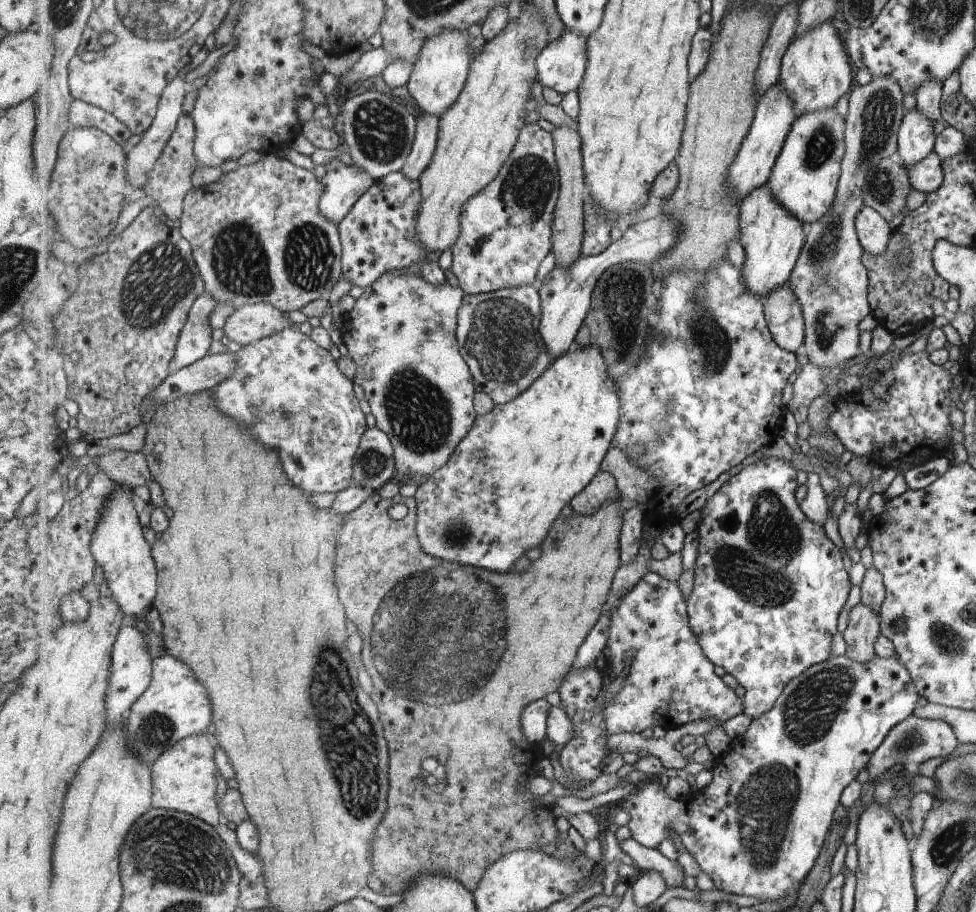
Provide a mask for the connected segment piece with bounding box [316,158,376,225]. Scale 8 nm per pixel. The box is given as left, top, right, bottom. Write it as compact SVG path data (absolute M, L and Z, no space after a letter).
M336 158L326 164L317 164L316 168L321 172L320 181L325 186L325 194L321 198L321 212L333 224L339 225L343 222L355 204L376 183L367 170L354 163L345 165Z

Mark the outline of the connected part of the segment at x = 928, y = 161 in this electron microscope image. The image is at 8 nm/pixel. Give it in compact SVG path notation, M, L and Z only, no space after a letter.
M930 152L923 160L913 164L911 168L902 166L910 186L924 194L935 190L943 180L940 160L935 152Z

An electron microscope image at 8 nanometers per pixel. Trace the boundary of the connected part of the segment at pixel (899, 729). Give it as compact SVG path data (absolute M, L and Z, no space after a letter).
M911 714L887 732L883 744L875 751L867 768L869 782L877 780L888 770L912 772L919 764L927 764L927 760L935 760L935 757L940 756L942 760L947 760L947 756L955 756L955 748L959 748L959 740L950 724L943 720L919 718Z

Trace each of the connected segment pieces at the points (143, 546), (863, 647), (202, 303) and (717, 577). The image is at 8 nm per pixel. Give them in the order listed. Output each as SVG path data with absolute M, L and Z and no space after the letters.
M119 485L109 496L92 541L96 564L101 568L112 591L112 600L126 615L126 622L131 622L135 616L142 620L147 616L149 608L154 606L157 598L159 578L152 546L149 546L149 542L143 538L143 527L131 498L132 493L133 489L130 487Z
M862 600L849 612L844 637L847 640L847 656L857 662L869 662L875 658L875 642L882 635L882 618Z
M205 292L191 308L191 318L182 330L175 358L171 362L171 374L175 373L175 370L180 371L182 368L191 366L209 354L209 348L213 342L213 329L209 324L209 316L215 310L215 306L217 306L217 300Z
M766 456L747 465L708 499L701 510L702 521L697 528L699 545L696 549L693 568L691 568L695 572L693 594L686 601L690 626L698 636L699 644L707 658L710 658L713 664L721 666L745 688L746 694L743 698L745 714L753 718L769 712L777 704L779 696L783 694L791 680L799 678L811 666L821 664L831 658L831 644L838 633L837 624L841 618L839 614L841 614L845 602L849 600L849 592L851 592L851 578L849 578L849 572L845 571L841 550L831 542L824 526L813 522L803 512L800 502L796 498L796 490L800 485L795 482L795 478L797 478L797 470L793 468L793 463L785 462L785 460Z

